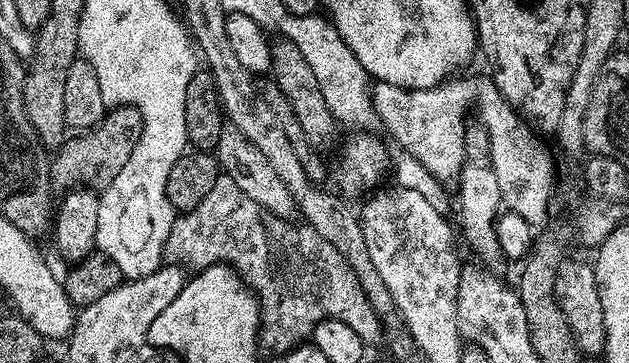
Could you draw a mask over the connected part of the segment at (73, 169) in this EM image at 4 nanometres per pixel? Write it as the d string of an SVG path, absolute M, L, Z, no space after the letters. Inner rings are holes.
M114 107L105 114L104 119L98 125L88 128L83 133L73 134L51 156L52 181L57 188L72 189L75 187L87 187L89 189L103 189L109 187L122 173L122 165L130 161L134 153L134 145L142 137L142 113L138 113L136 107Z

